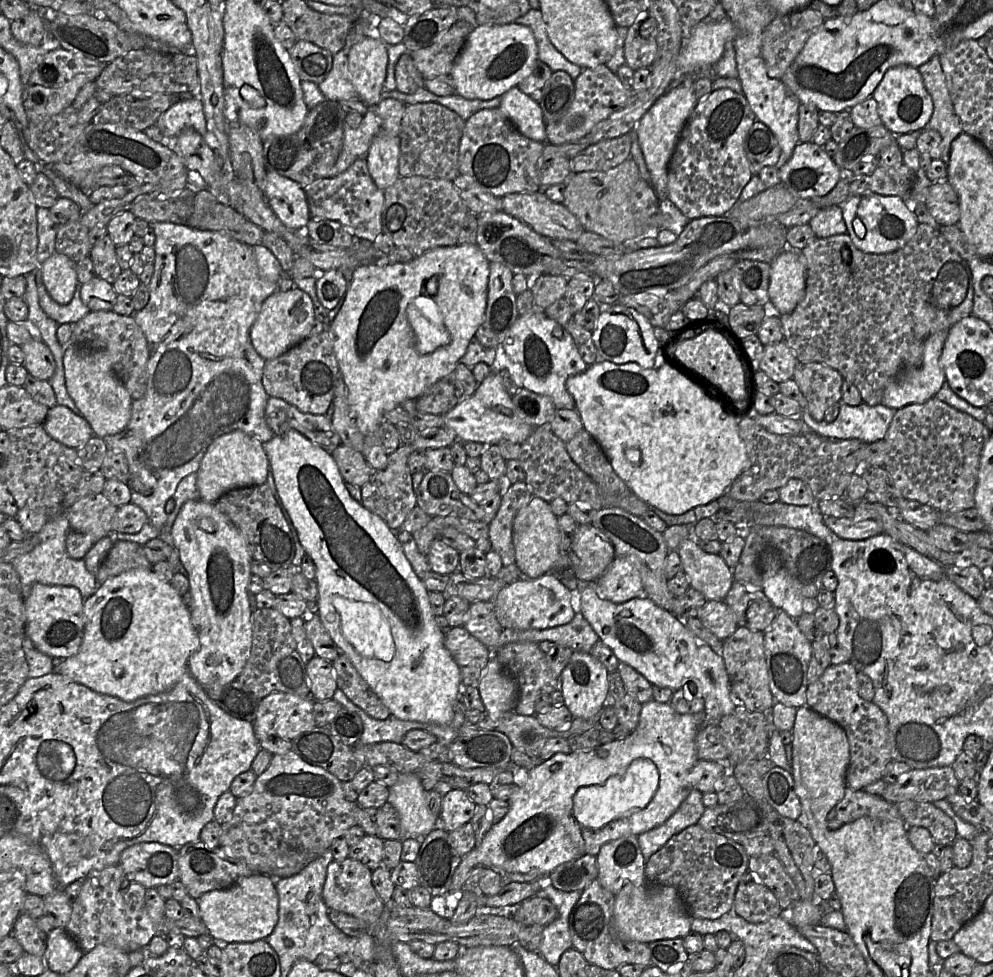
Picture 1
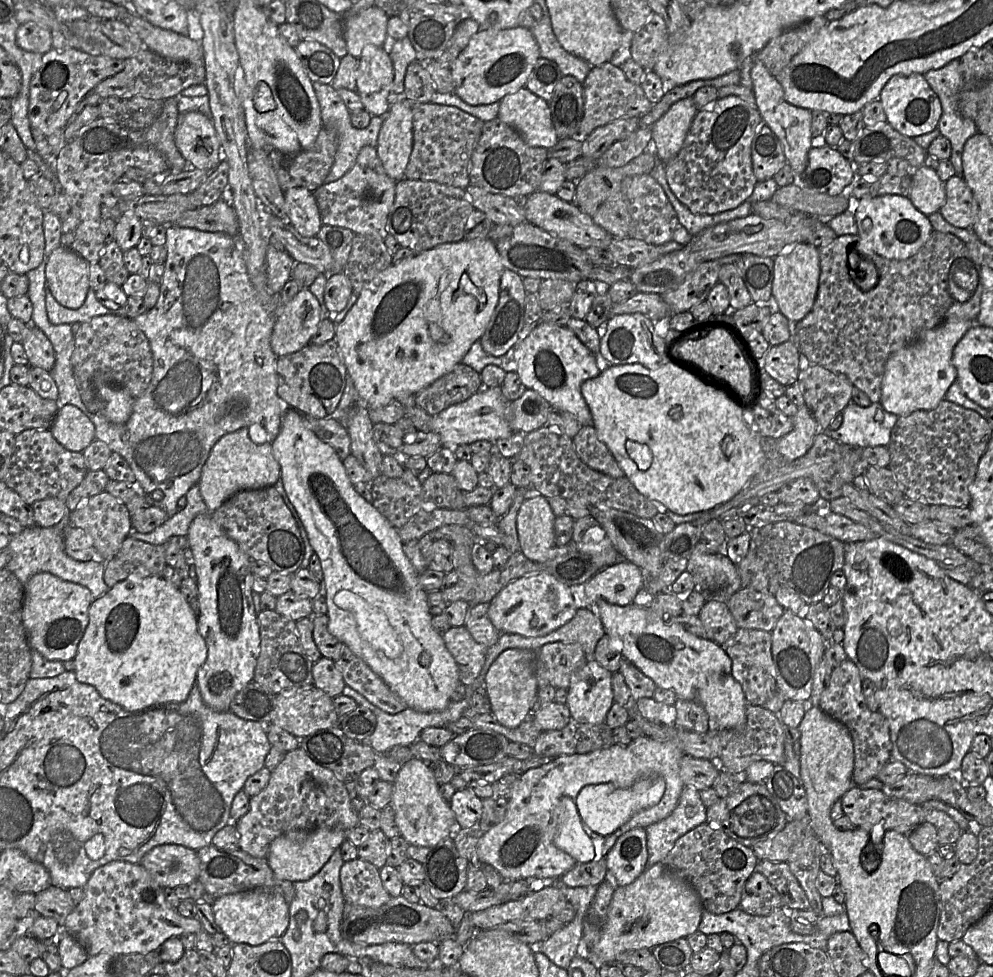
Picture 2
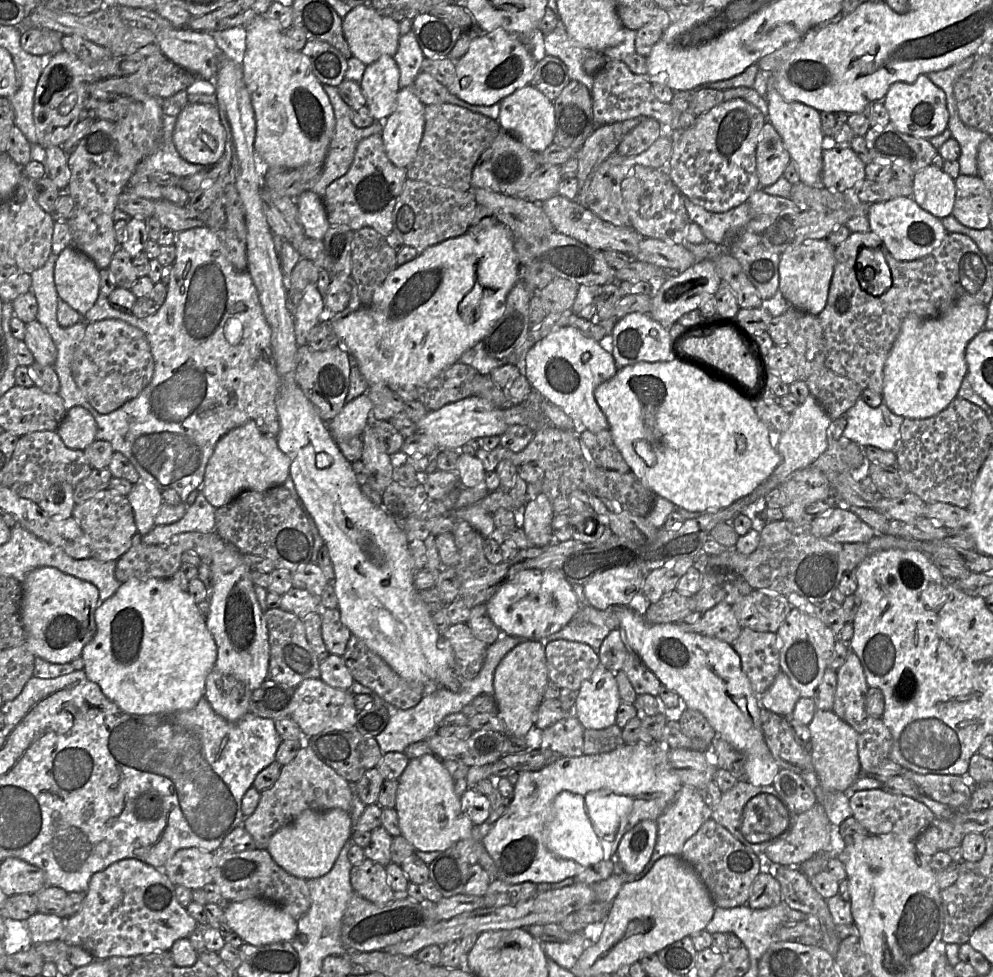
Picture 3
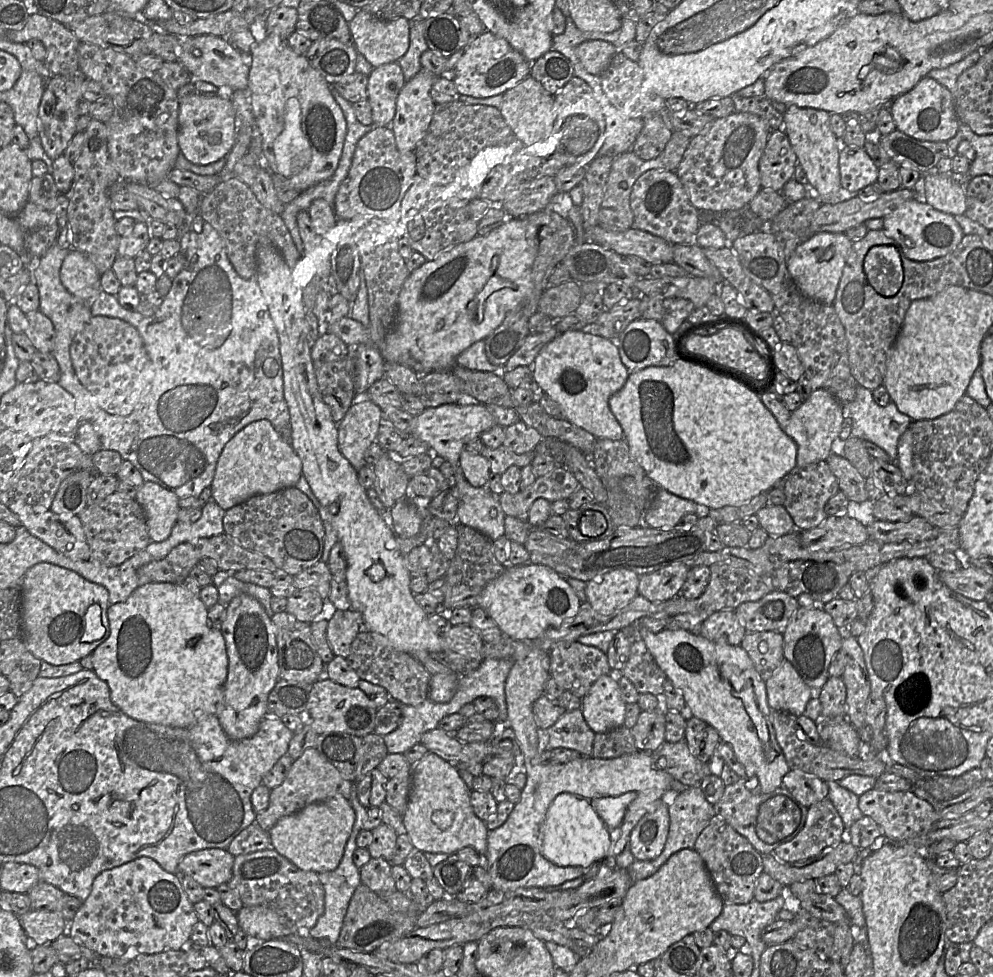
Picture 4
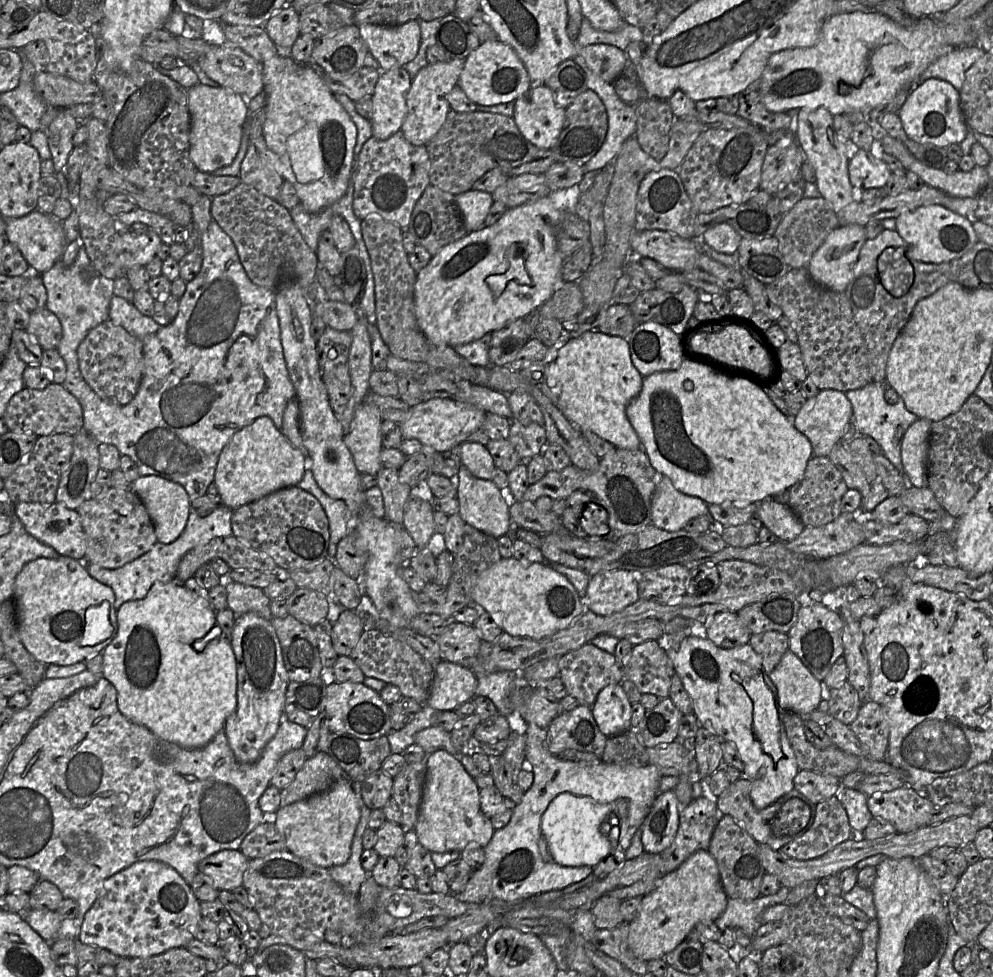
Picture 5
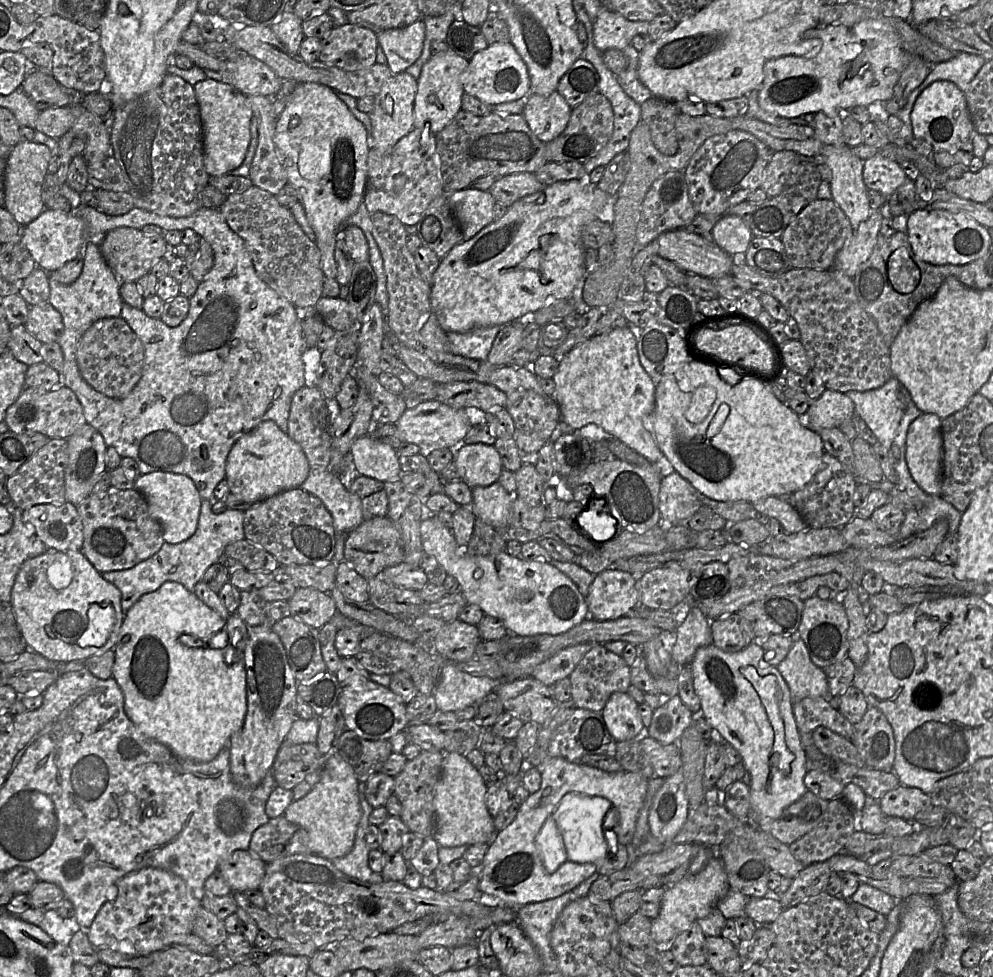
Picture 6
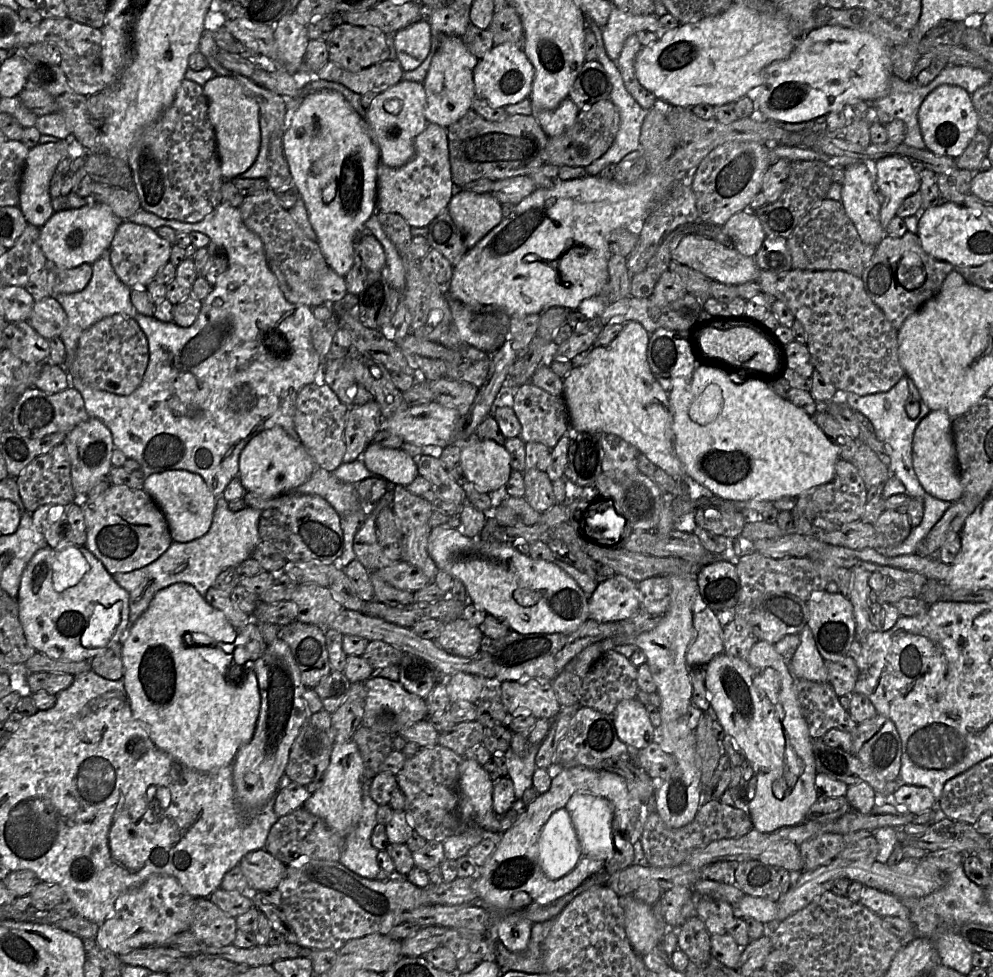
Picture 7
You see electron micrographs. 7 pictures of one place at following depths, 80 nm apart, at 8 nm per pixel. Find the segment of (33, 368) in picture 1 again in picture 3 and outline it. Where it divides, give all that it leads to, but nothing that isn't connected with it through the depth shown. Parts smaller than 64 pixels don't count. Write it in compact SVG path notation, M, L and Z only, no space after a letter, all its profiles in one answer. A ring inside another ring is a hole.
M36 319L26 324L23 339L33 354L35 362L44 366L54 366L57 349L47 329Z

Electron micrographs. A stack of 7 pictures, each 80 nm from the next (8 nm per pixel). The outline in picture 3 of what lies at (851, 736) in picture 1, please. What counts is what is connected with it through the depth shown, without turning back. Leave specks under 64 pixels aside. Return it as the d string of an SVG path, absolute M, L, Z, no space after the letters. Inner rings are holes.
M849 649L844 664L836 671L837 687L832 711L849 724L857 734L858 757L861 773L869 773L888 758L892 746L892 736L882 718L874 718L865 710L865 700L868 691L863 666L858 656Z

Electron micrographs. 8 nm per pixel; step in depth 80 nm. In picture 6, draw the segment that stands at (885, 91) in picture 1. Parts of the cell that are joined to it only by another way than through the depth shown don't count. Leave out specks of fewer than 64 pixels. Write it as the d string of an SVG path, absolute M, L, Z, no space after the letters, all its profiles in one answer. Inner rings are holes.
M947 80L935 81L921 92L911 111L911 123L917 143L914 148L922 153L935 150L956 152L972 139L974 131L965 93Z

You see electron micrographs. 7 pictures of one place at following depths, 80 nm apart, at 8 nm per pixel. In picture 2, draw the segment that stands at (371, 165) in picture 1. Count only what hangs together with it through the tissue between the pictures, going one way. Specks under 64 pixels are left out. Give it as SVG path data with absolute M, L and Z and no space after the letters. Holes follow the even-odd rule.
M390 93L391 104L383 117L376 150L386 174L393 180L404 178L413 146L412 103L404 95Z

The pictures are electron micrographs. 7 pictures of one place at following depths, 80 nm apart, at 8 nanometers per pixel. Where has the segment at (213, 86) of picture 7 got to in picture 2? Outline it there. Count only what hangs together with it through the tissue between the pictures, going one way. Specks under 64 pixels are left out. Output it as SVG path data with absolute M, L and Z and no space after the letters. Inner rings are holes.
M198 111L179 115L174 139L178 151L196 169L215 169L221 161L221 145L213 121Z

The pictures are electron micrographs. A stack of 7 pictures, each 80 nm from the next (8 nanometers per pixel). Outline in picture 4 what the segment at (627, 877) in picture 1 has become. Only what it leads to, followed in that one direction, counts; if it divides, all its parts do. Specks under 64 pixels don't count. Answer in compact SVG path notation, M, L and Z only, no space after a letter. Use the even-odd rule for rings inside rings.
M662 800L653 803L630 834L629 849L635 860L654 860L662 853L669 824L668 803Z

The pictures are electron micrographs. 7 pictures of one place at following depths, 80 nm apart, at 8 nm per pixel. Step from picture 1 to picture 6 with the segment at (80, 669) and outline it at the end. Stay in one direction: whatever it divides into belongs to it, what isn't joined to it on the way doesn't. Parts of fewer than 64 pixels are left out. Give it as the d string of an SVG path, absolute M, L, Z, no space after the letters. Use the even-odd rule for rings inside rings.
M165 582L154 592L143 595L130 609L125 613L124 621L121 627L120 640L114 647L115 661L113 665L112 678L118 683L124 696L124 710L131 722L147 737L169 748L178 757L192 760L199 763L210 762L224 748L229 748L230 737L238 731L244 722L247 712L247 683L246 670L243 661L242 652L236 650L228 642L228 634L225 630L226 620L217 612L204 604L197 596L187 590L182 584L176 582ZM217 635L225 638L227 645L223 648L209 647L210 641ZM181 636L191 638L191 644L183 644L180 641Z

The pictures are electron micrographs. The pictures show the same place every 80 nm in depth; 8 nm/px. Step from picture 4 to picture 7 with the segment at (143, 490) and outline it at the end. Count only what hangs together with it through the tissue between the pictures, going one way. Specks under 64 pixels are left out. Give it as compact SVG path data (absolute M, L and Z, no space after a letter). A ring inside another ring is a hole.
M183 470L155 473L144 476L141 487L165 515L173 542L191 542L203 537L210 530L217 497L209 490L200 475Z

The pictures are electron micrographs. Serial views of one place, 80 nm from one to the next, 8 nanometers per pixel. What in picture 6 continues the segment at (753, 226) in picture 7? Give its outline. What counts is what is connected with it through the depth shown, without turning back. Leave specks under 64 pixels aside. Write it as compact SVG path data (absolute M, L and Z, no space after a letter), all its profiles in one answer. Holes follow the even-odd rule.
M723 215L711 230L711 240L728 254L742 258L753 235L736 215Z

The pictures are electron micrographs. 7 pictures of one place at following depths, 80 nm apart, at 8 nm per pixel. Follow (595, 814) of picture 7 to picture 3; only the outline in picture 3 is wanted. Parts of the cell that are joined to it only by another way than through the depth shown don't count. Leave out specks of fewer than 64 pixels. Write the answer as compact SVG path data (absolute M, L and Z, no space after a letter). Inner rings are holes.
M562 791L554 800L555 817L548 829L546 846L560 858L590 867L602 860L611 859L611 842L598 835L584 802L584 797L569 791Z

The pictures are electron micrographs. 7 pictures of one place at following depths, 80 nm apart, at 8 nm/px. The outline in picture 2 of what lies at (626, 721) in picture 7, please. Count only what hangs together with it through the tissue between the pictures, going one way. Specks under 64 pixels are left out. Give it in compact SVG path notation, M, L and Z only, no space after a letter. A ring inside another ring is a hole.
M595 660L574 672L567 689L567 707L576 724L604 724L614 704L611 675Z

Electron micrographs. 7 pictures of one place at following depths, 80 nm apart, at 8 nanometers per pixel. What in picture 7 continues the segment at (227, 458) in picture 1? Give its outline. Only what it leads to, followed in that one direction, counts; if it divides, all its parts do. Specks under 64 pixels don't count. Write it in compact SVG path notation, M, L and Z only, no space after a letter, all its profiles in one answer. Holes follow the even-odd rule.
M275 426L254 436L242 450L238 478L247 493L278 497L308 481L315 469L315 463L302 443L290 437L281 427Z

